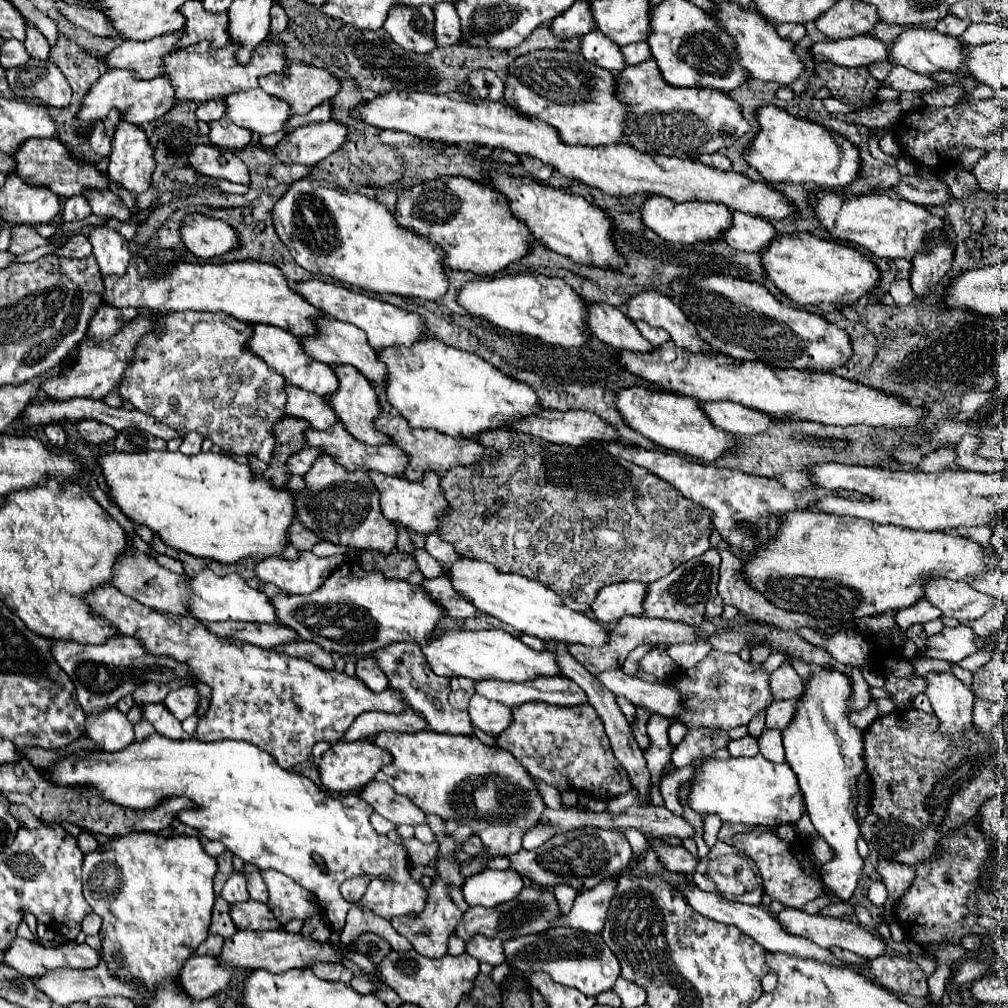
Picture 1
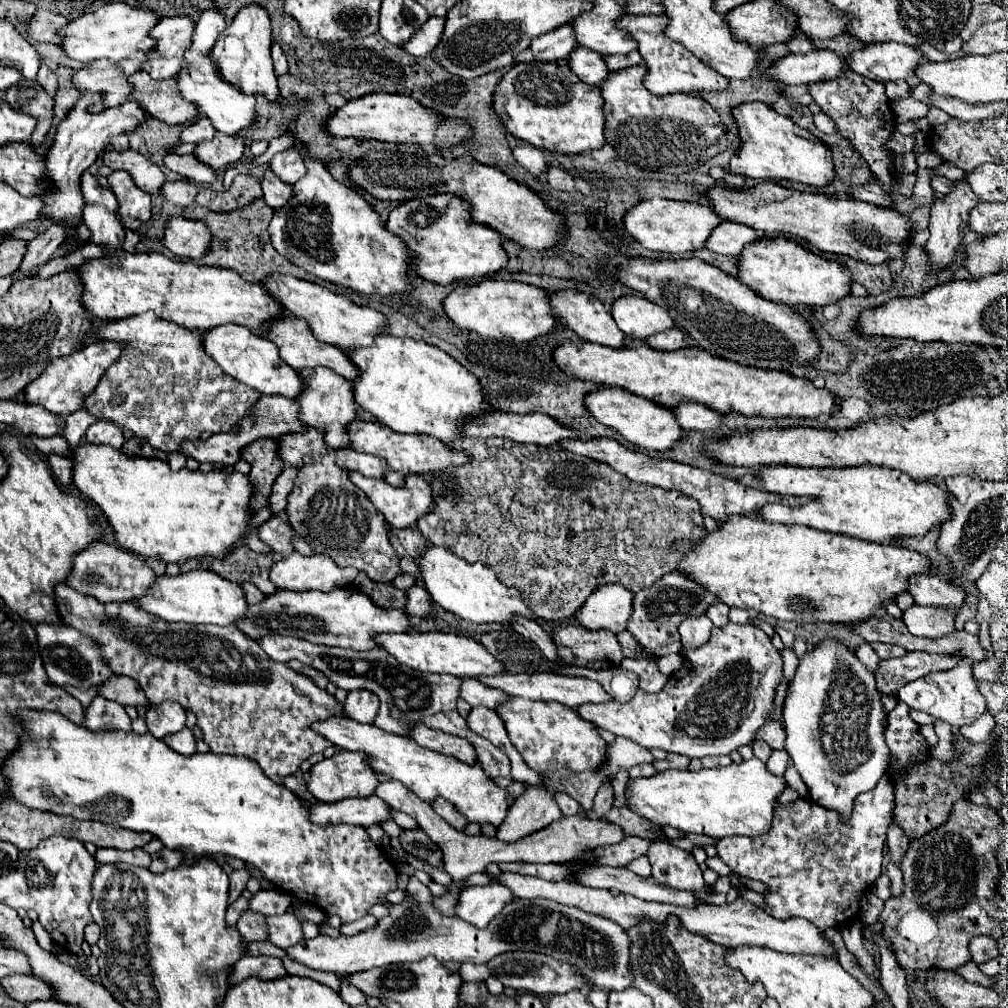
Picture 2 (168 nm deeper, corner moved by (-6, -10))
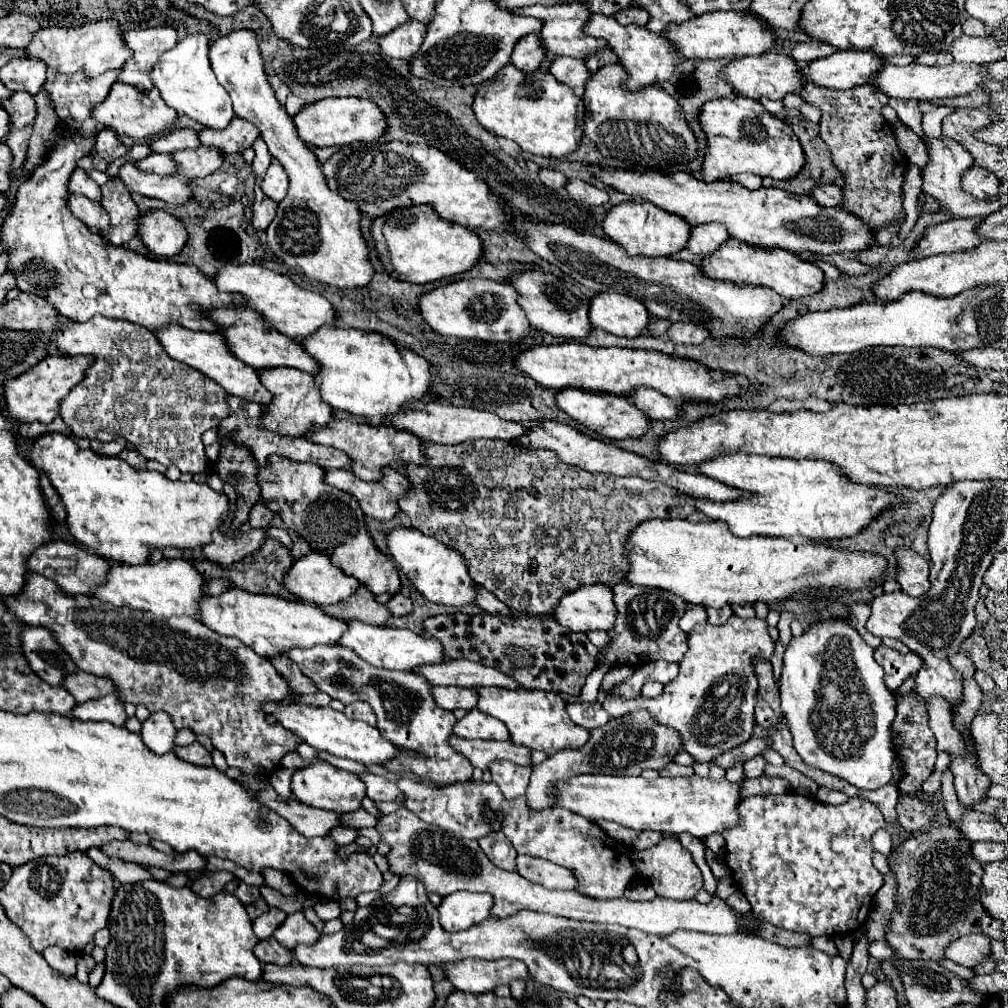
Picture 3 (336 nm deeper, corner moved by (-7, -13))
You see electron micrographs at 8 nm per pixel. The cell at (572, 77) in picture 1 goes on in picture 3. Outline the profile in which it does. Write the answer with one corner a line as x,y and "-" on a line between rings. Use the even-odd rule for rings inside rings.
508,64
496,78
478,86
472,108
486,130
514,140
524,152
536,156
560,158
572,154
584,138
584,100
550,72
522,72

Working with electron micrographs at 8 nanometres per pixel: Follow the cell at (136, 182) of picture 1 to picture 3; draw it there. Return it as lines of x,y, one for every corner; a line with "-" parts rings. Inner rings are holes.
112,178
102,186
102,206
110,214
110,230
102,234
104,240
116,246
132,240
138,230
140,208
120,178

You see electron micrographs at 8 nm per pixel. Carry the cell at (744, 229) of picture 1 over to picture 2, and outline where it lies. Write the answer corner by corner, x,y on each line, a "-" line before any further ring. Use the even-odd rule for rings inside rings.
721,221
711,231
705,247
713,253
737,257
743,251
743,247
753,243
755,239
757,239
757,233
751,227
745,227
745,225
733,223
733,221

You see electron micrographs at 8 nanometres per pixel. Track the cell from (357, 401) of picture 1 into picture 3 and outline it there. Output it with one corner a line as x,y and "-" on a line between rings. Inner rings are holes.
272,368
272,370
258,370
262,384
274,394
272,402
266,406
262,426
266,430
284,434
284,436
294,436
294,438
304,438
310,430
316,430
320,426
326,426
332,422
332,406
328,406
322,396
320,388
314,382
314,376
302,370
294,368

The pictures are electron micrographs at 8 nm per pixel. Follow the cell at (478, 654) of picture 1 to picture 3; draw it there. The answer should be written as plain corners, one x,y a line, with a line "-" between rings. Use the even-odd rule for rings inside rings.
352,620
344,636
340,638
342,646
352,648
358,656
362,656
366,662
390,670
416,670
424,664
442,664
446,662
444,648
436,638
426,638
422,634
416,634
412,630
400,630
400,628
384,628
384,626
370,626
360,620

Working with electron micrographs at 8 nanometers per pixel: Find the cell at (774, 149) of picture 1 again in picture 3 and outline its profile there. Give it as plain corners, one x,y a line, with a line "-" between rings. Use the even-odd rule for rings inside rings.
734,96
706,102
700,110
700,122
708,136
708,148
704,158
704,180
724,180
732,174
754,172
774,180
790,180
800,174
806,164
804,148
792,132
790,124
772,116
764,106
746,96

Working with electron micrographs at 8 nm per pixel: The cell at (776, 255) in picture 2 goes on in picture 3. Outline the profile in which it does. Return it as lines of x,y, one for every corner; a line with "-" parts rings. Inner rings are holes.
734,238
724,242
724,246
720,246
720,250
716,250
716,254
706,256
700,268
704,270
704,274
708,274
708,278
726,280
726,282
734,282
734,284
766,286
788,300
812,296
824,288
824,272
816,264
806,262
798,254
792,254
782,248
750,246
750,244
744,244

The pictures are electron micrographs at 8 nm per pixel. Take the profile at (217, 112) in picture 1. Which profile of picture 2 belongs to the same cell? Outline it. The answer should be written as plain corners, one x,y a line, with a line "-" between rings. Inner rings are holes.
207,117
197,119
195,123
191,123
189,127
183,129
181,133
181,141
183,143
199,143
205,139
211,139
215,135
215,129
211,127
211,121

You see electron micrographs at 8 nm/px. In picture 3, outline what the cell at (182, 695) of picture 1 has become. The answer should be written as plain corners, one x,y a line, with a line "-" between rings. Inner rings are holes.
152,712
148,720
142,722
142,740
154,754
166,754
174,746
176,726
166,712

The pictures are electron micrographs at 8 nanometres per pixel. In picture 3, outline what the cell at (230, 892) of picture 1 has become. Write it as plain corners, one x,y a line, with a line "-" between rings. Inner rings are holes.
266,938
266,940
260,940
256,946
254,946
254,954
258,956
260,962
274,962
274,964
280,964
280,966
286,966
292,962
292,952
286,950
284,946
280,946
276,942
276,938

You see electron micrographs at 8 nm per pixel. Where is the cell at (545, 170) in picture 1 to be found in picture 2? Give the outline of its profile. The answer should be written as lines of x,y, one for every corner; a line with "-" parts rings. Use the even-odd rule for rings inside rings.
549,167
547,183
555,189
561,189
561,191
575,191
575,179
557,167

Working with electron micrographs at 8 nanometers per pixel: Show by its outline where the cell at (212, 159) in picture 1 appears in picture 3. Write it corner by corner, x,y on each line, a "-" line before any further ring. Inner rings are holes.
152,152
148,158
140,160
138,166
140,166
140,170
154,172
154,174
158,174
158,176
176,174
176,162
174,162
174,158
170,158
168,154
156,154
156,152

